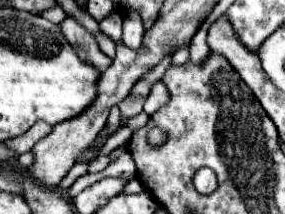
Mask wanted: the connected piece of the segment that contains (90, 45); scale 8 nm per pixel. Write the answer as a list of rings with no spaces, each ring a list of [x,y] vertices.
[[[71,16],[65,22],[61,22],[61,32],[65,34],[67,42],[77,50],[77,56],[83,62],[89,62],[89,66],[93,66],[97,72],[105,72],[109,68],[111,58],[99,50],[95,38],[83,26],[79,26]]]

